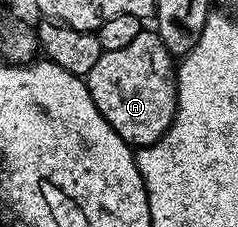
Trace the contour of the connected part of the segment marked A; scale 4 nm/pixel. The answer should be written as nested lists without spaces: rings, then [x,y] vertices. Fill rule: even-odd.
[[[144,29],[141,33],[137,33],[134,41],[125,45],[125,49],[104,51],[97,65],[93,65],[91,72],[85,76],[85,82],[105,121],[109,121],[111,128],[132,148],[151,147],[168,131],[175,119],[175,106],[179,92],[177,67],[173,62],[173,56],[167,52],[161,37],[154,30]]]

